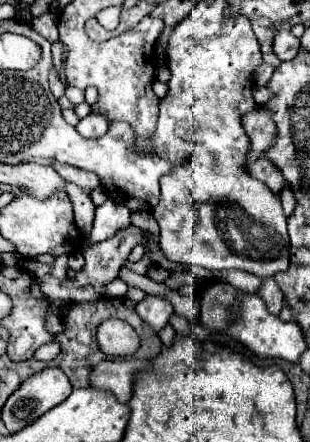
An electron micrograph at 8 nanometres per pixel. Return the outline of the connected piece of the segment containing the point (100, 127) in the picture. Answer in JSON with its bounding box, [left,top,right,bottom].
[77,113,107,139]

